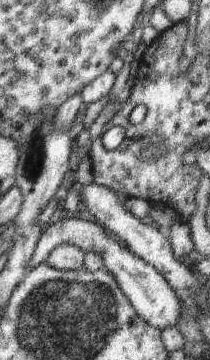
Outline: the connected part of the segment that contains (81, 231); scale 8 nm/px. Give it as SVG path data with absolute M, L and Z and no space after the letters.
M76 217L65 218L53 225L50 225L46 231L40 234L34 253L32 254L29 271L37 265L47 261L48 256L58 248L60 244L70 244L84 253L92 251L98 252L103 259L103 265L106 266L118 282L120 289L129 299L136 312L139 313L146 323L149 323L156 329L163 330L166 327L177 327L183 311L183 303L178 299L174 290L167 284L167 281L158 273L155 267L141 260L134 255L123 243L113 235L110 235L105 228L99 226L96 222L84 220Z

